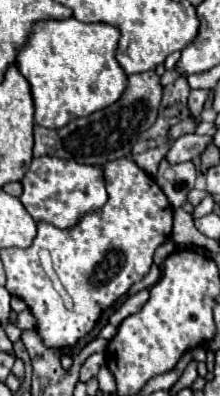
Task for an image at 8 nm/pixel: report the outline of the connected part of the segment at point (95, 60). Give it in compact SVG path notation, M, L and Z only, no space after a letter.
M64 19L64 21L40 21L34 25L34 31L26 43L26 47L18 53L16 63L20 73L28 79L32 87L36 115L34 121L48 129L60 129L70 119L90 115L100 111L120 99L126 89L126 73L116 61L120 31L106 23L80 23L78 19Z

